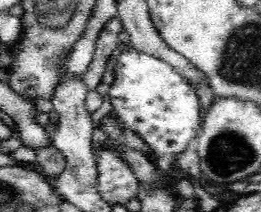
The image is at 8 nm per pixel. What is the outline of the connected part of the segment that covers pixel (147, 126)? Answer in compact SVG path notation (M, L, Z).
M129 49L114 59L114 80L109 89L115 112L125 126L133 130L149 146L153 161L164 173L174 166L175 159L193 148L200 130L200 100L196 87L170 63L148 53Z

